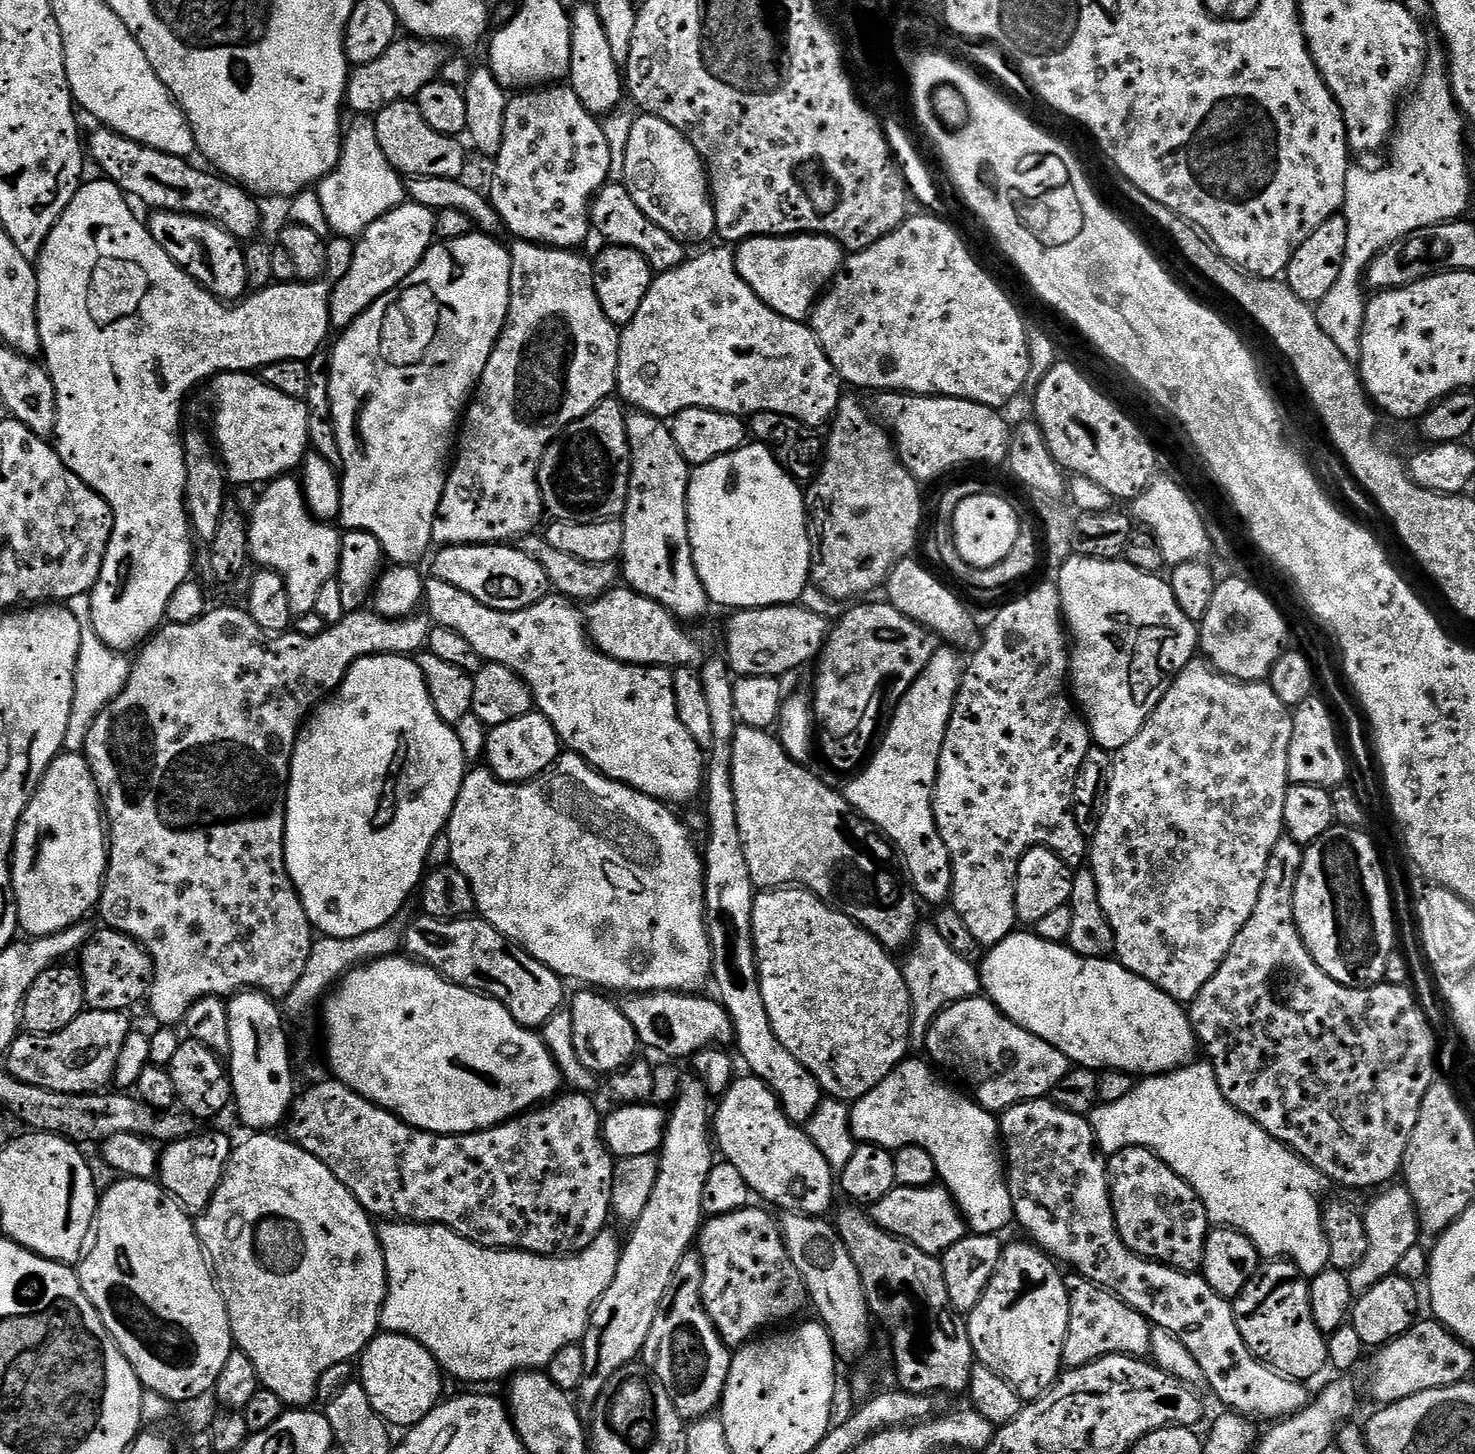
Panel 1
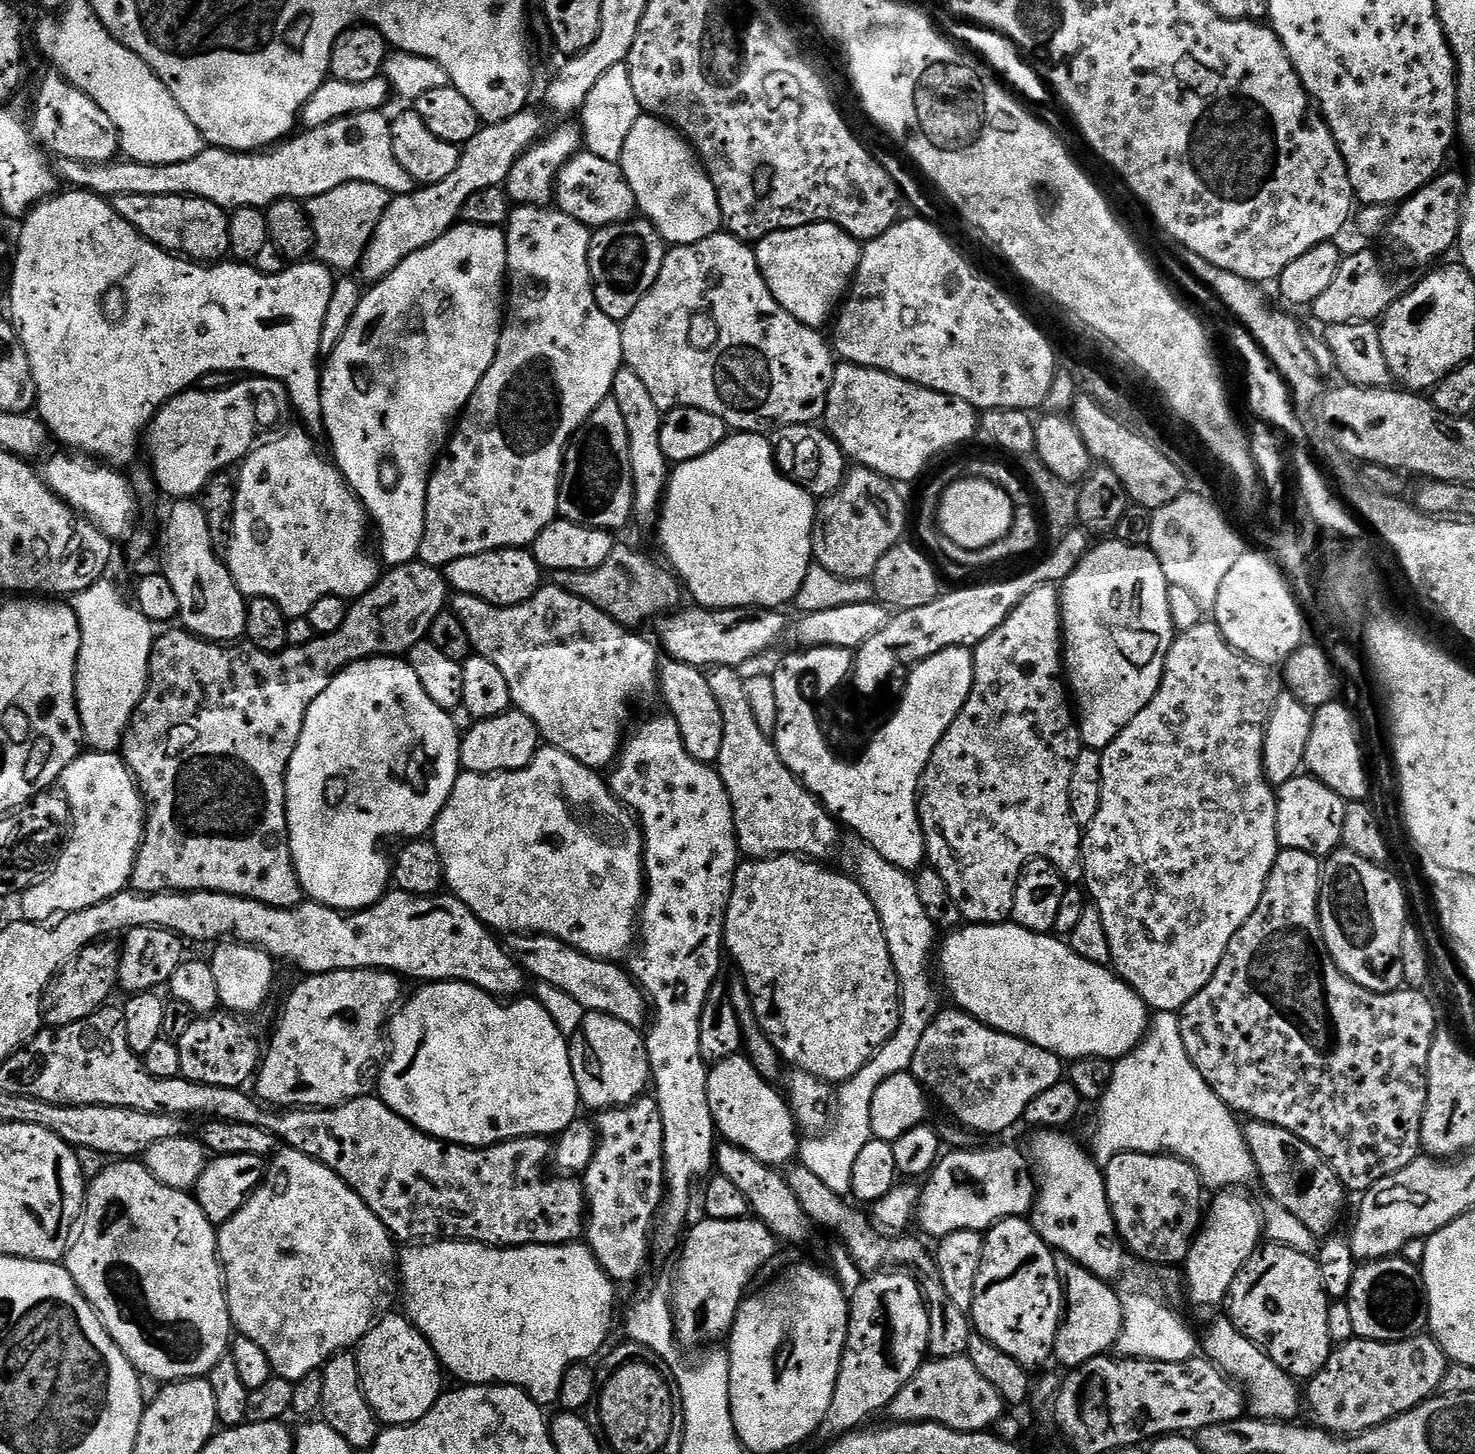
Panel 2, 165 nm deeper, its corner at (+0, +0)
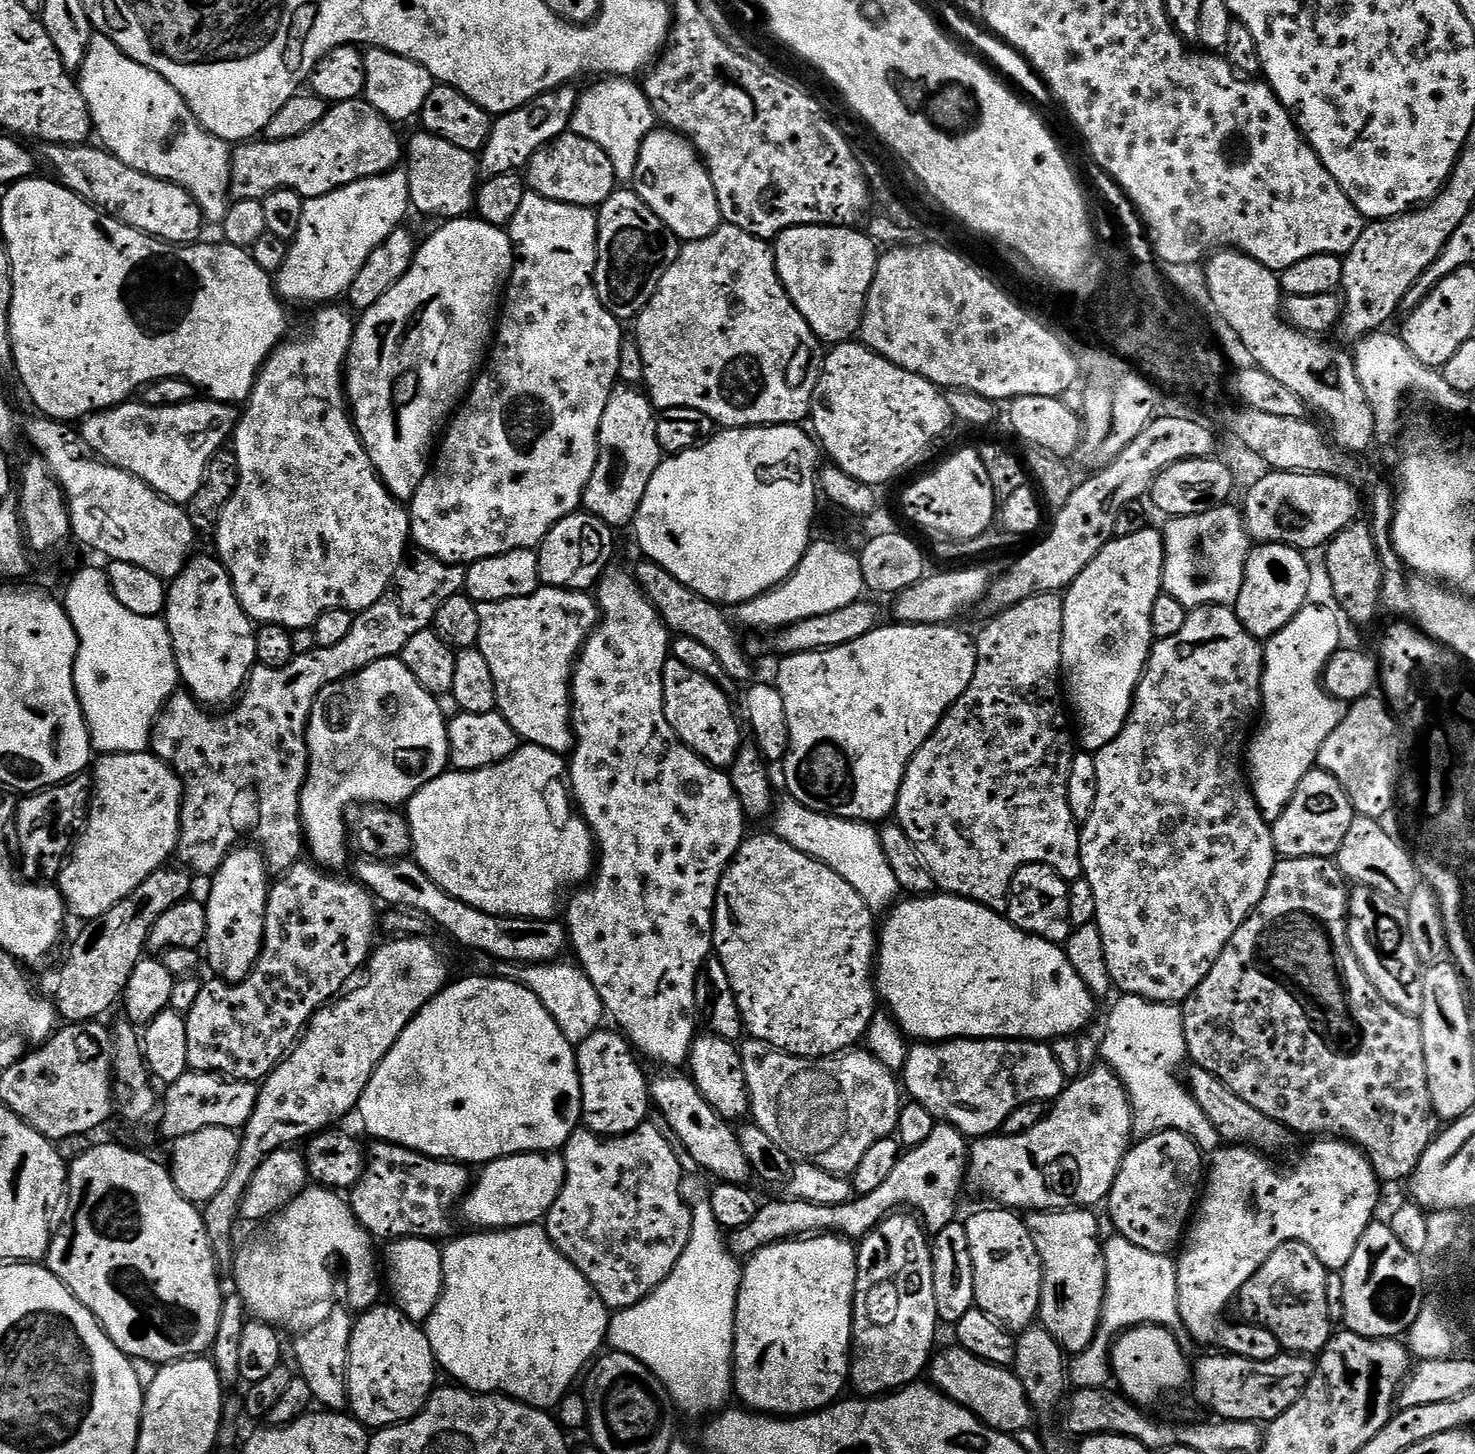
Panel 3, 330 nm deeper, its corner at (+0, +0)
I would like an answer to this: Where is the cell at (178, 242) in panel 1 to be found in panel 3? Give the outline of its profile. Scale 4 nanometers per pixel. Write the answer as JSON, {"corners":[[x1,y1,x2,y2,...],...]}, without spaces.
{"corners":[[91,143,83,144,44,144,44,160,53,168,55,179,88,204,93,204,105,216,113,216,126,226,139,232,145,232,156,240,164,240,167,244,195,244,201,239,200,231,206,228,204,211,198,202,182,186,172,184,162,178,154,178,142,170,134,170,134,166,126,166,113,152,103,146,91,148]]}

